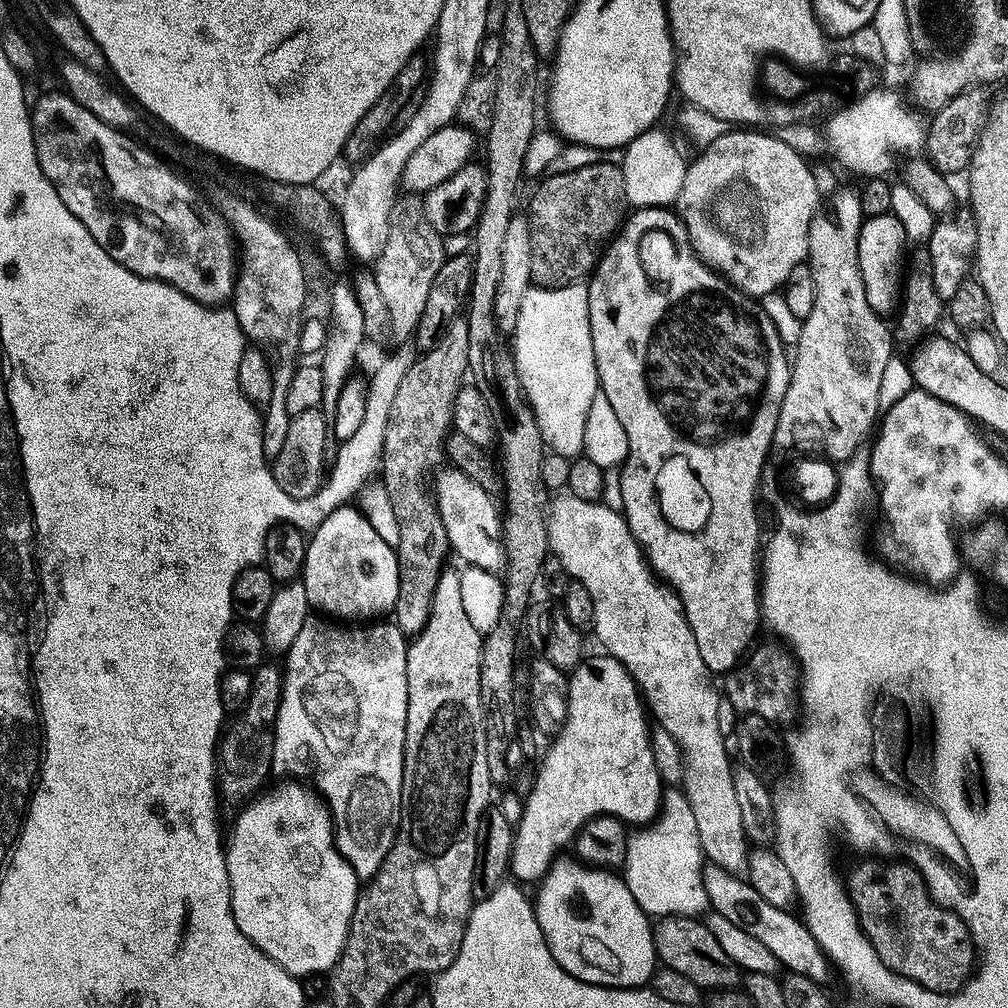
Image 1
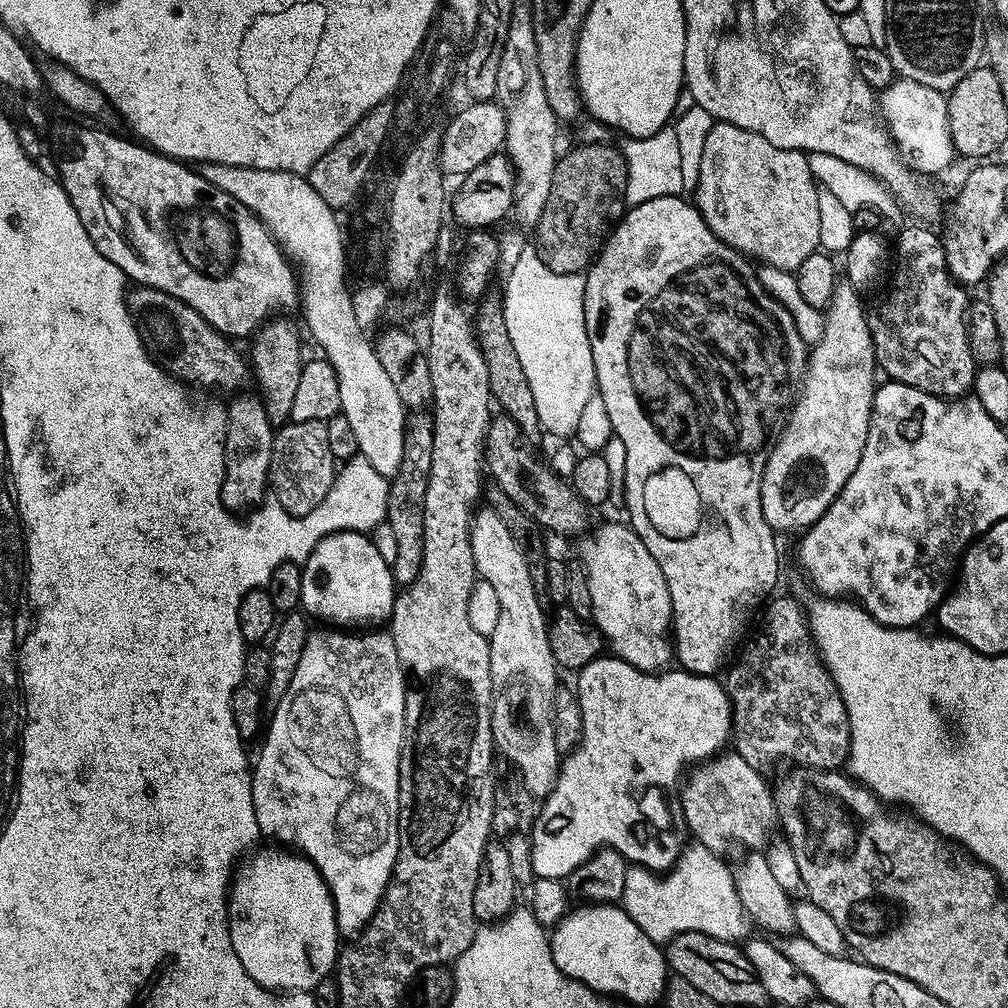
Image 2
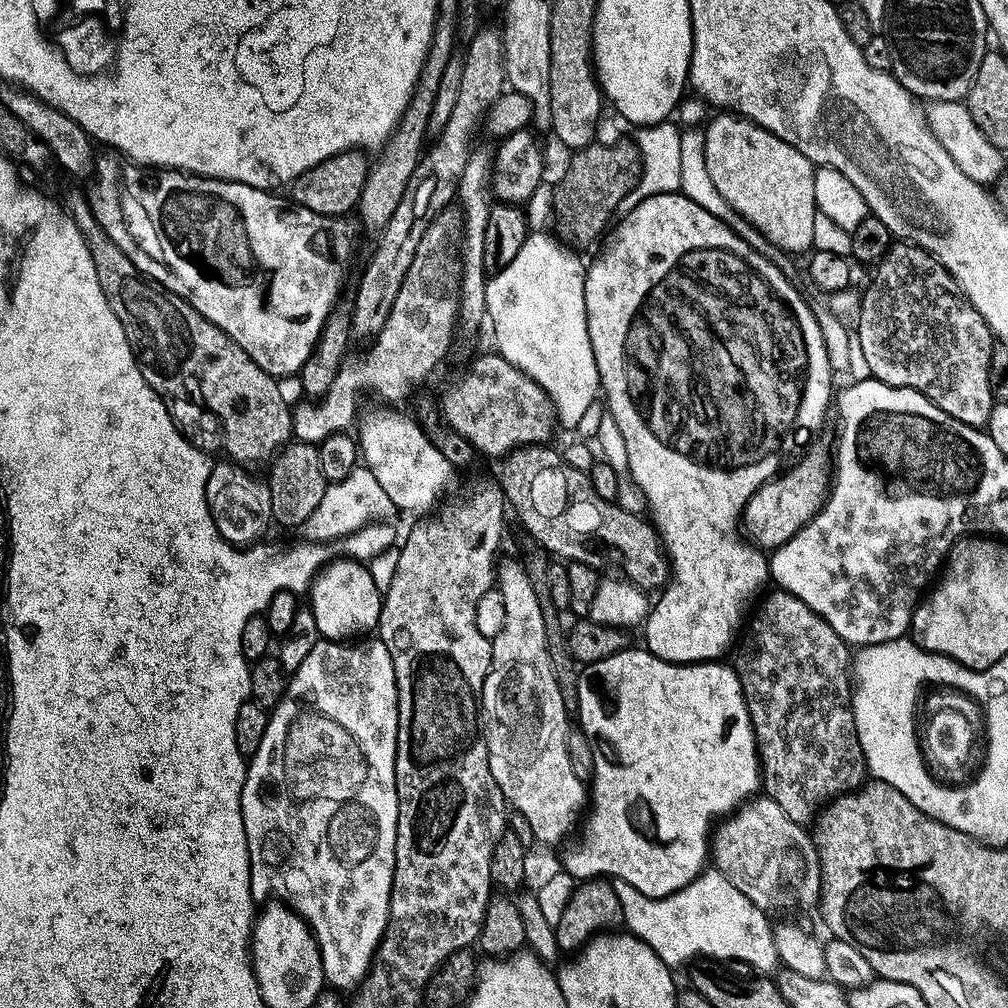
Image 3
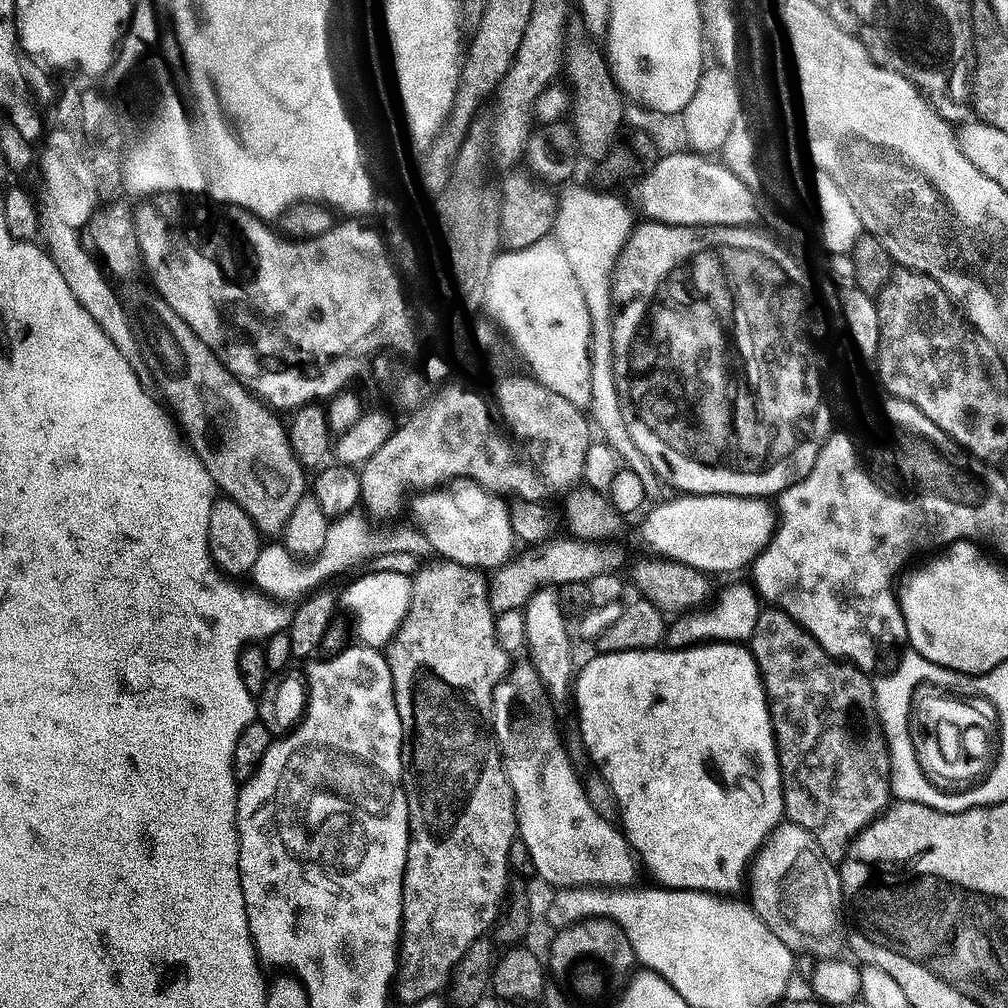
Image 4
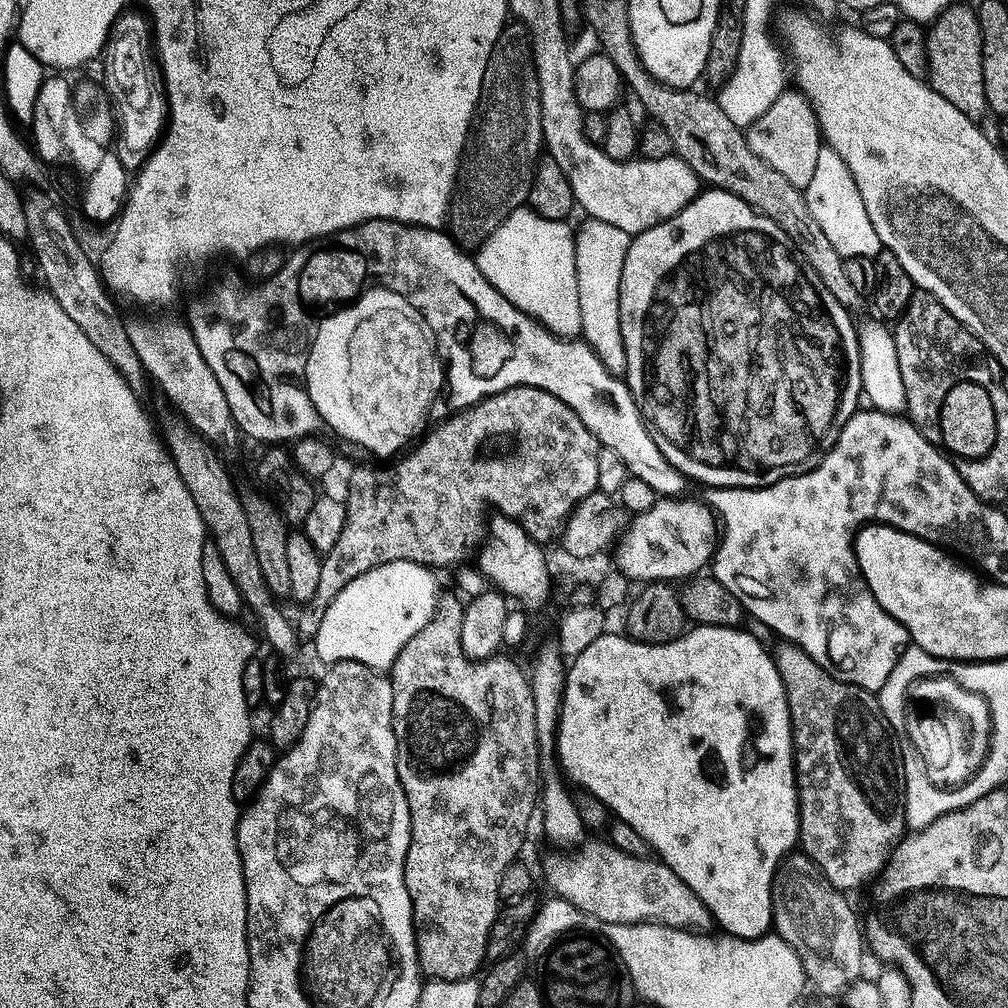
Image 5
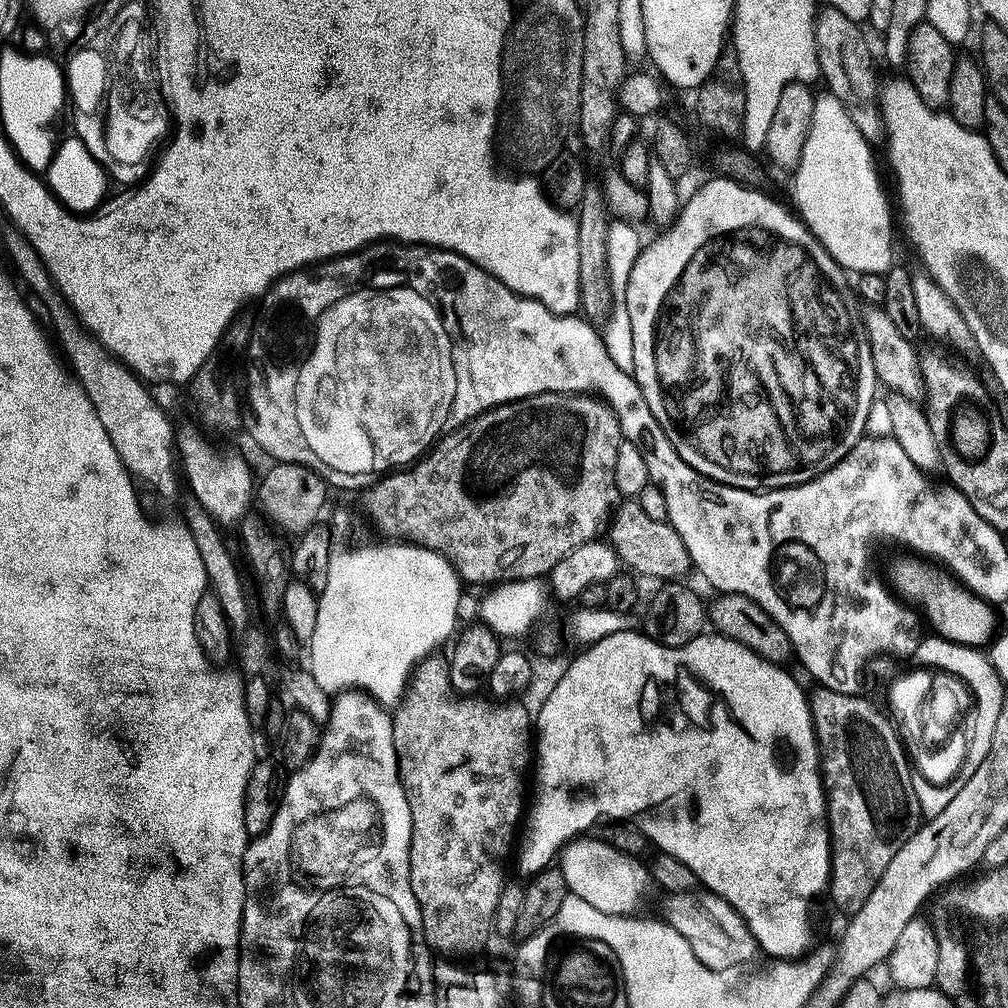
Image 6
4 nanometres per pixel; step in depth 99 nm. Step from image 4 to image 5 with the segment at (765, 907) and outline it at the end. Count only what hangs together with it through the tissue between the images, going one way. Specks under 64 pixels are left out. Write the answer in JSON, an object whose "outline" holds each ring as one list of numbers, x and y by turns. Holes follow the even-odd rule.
{"outline":[[794,854,785,861,773,888,773,927,775,933,798,954,807,981,811,985,813,983,817,990,828,998,840,997,841,999,848,989,859,983,865,975,866,940,864,930,861,919,859,922,856,912,848,900,849,897,838,891,806,854]]}

